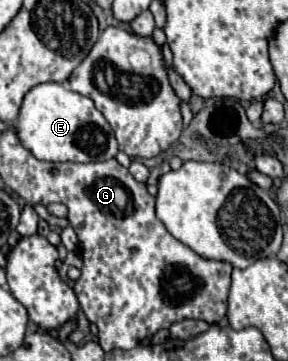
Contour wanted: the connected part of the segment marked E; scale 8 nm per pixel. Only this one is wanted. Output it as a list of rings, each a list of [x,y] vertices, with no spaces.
[[[47,82],[31,88],[23,100],[17,120],[19,140],[39,160],[49,162],[101,162],[117,156],[117,140],[105,116],[87,96],[73,92],[67,84]]]

